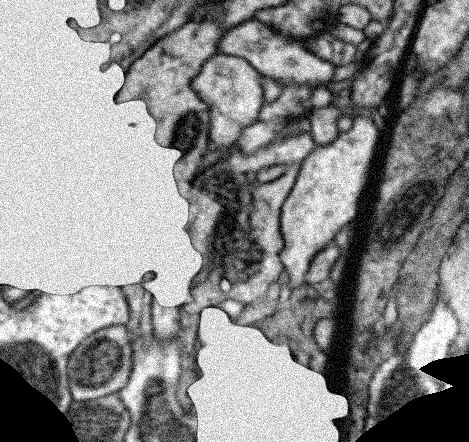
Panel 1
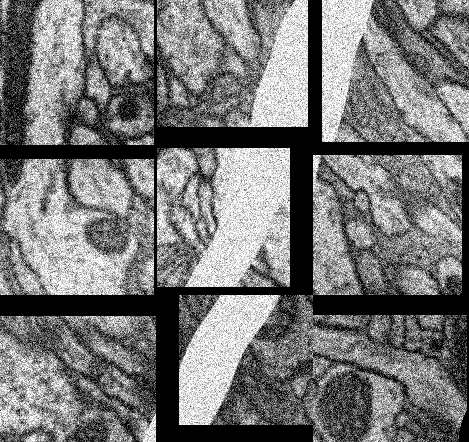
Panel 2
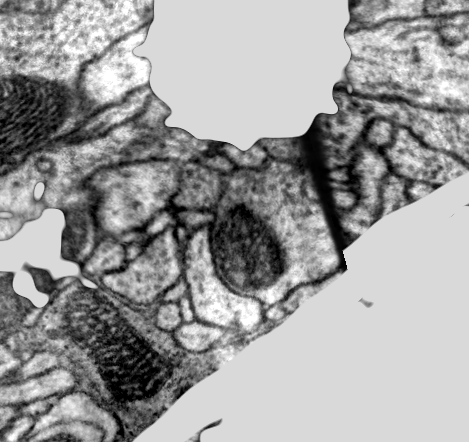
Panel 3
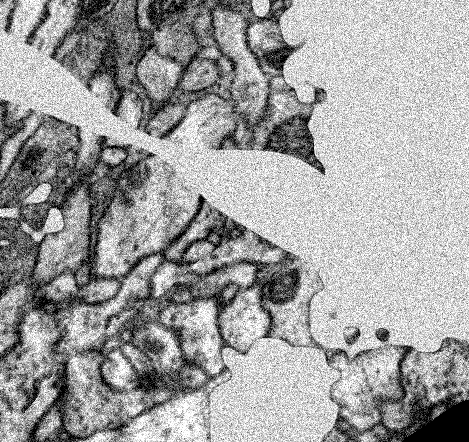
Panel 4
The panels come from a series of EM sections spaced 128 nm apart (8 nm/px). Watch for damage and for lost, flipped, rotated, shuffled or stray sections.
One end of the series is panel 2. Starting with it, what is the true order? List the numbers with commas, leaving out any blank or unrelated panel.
2, 4, 1, 3

